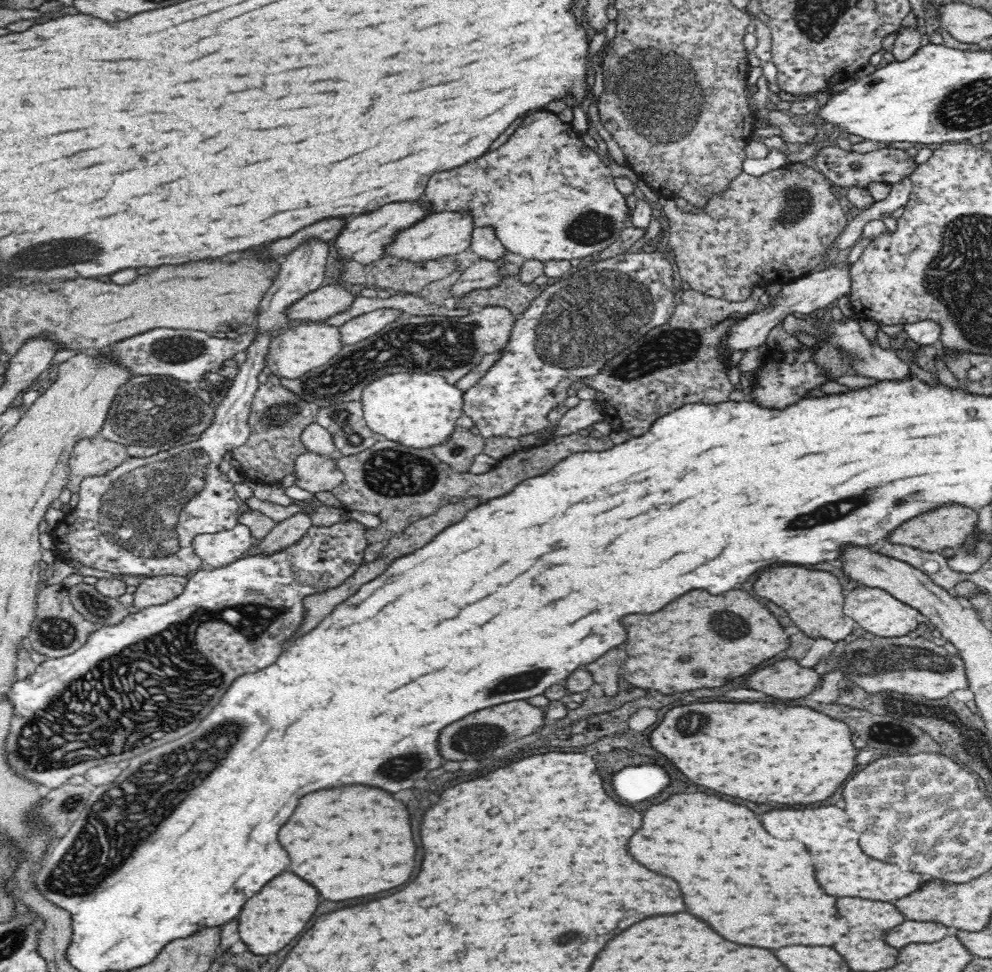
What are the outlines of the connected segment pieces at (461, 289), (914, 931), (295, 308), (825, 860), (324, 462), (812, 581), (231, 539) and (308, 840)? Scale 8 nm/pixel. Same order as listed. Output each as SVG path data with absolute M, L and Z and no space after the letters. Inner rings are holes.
M506 257L497 262L481 258L479 262L462 272L460 278L452 285L451 293L460 298L478 288L495 287L498 283L502 283L504 278L500 276L500 268L504 264L508 264Z
M906 920L894 932L886 934L886 944L894 948L904 948L908 944L920 944L920 942L938 942L951 933L951 928L945 924L926 924L926 922L914 922Z
M325 283L290 305L285 313L292 320L323 321L347 311L355 298L355 292L346 291L340 284Z
M836 806L806 808L806 810L772 810L762 814L764 828L774 838L796 838L806 844L812 854L816 876L822 890L830 896L858 896L868 900L898 900L916 892L925 882L917 872L902 872L896 864L886 864L866 856L858 846L858 834L848 828L846 812Z
M308 450L297 456L293 473L296 475L295 485L313 495L336 488L344 478L335 465L335 460L340 456L342 454L339 451L334 456L320 456Z
M782 566L770 568L768 572L760 574L758 582L754 584L754 592L758 596L772 600L780 608L784 608L796 626L810 638L828 638L838 642L852 634L854 620L842 614L842 586L836 576L822 572L822 570L808 570L802 566Z
M237 524L230 530L199 534L192 540L191 546L208 568L215 569L240 560L252 546L252 537L247 526Z
M362 784L340 786L332 790L318 790L306 794L290 822L282 826L280 842L288 850L290 870L296 876L302 876L306 882L314 884L314 888L328 900L350 900L368 894L378 894L382 890L396 888L410 880L416 868L416 844L410 830L410 814L406 806L392 798L390 792L380 788L370 788Z

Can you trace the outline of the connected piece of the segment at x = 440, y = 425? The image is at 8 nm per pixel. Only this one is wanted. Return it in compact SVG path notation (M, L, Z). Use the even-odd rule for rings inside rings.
M399 370L367 384L360 401L366 424L376 434L407 447L428 449L442 444L454 432L456 420L463 413L463 394L443 376Z

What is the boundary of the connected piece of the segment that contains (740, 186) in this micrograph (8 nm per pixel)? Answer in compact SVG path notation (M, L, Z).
M790 163L778 170L771 170L762 174L762 176L750 176L742 171L742 174L738 174L730 184L724 193L710 197L706 207L699 211L693 210L680 210L677 208L674 201L659 197L659 206L663 214L667 215L669 219L669 245L674 252L674 260L678 267L678 274L684 282L688 282L691 288L705 294L706 296L713 296L714 298L728 300L730 302L740 302L746 300L750 295L754 287L766 287L772 284L786 284L792 282L794 279L803 277L804 275L812 272L813 269L817 269L822 266L823 257L827 252L828 246L841 236L844 228L849 224L849 216L845 214L840 206L838 195L834 194L835 186L832 182L826 178L821 171L816 171L812 167L808 167L804 163Z

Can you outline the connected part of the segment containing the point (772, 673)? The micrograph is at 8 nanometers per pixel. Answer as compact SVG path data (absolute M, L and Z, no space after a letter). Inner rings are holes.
M796 660L776 662L752 676L748 676L746 684L750 690L766 692L774 698L794 700L810 694L820 682L820 674L814 668L802 668Z

